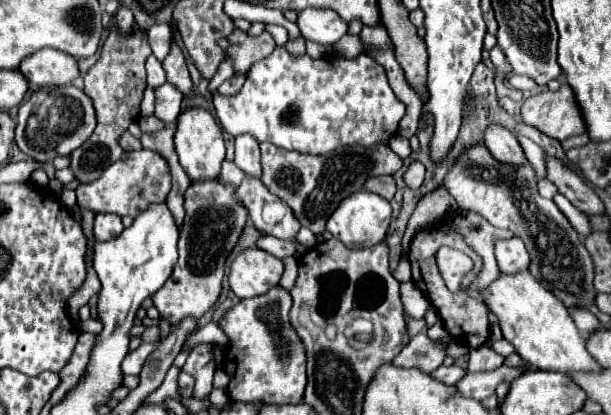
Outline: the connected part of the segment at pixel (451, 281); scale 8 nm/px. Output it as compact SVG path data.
M440 248L436 254L439 271L449 290L459 290L464 275L468 273L473 264L467 255L452 249Z

